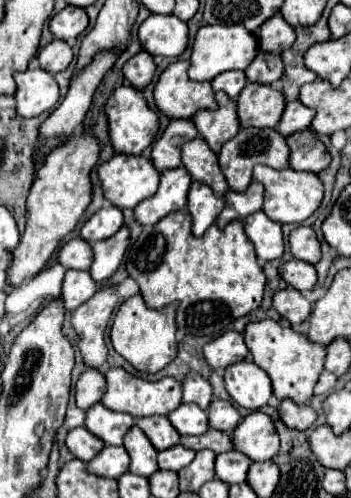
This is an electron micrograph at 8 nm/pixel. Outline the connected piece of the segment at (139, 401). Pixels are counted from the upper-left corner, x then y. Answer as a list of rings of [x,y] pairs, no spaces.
[[[108,368],[106,372],[108,390],[102,398],[102,404],[114,412],[126,412],[134,418],[144,418],[152,414],[170,414],[182,404],[182,384],[174,378],[162,378],[158,382],[148,382],[138,376],[130,376],[124,368]]]

